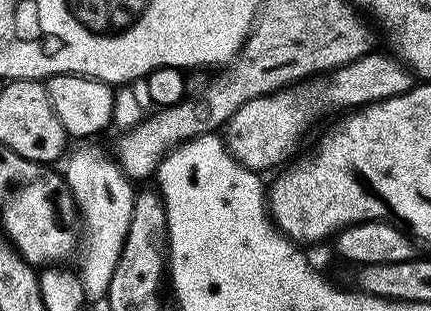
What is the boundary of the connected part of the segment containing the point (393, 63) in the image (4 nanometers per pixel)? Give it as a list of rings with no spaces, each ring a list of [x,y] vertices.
[[[371,51],[358,61],[335,68],[317,79],[295,83],[272,93],[254,95],[243,100],[224,126],[226,148],[244,167],[255,171],[277,170],[283,163],[291,160],[290,155],[298,140],[321,113],[336,105],[361,107],[372,101],[392,99],[396,95],[404,95],[415,84],[414,74],[397,57],[386,51]]]

